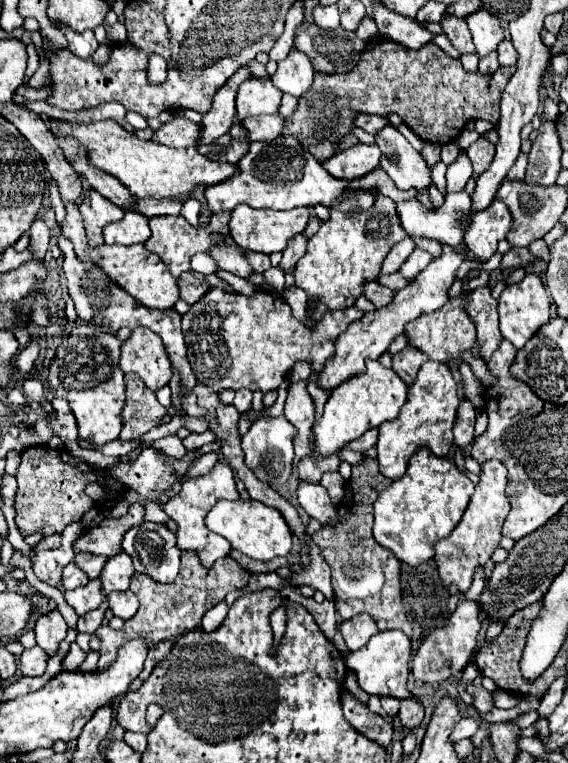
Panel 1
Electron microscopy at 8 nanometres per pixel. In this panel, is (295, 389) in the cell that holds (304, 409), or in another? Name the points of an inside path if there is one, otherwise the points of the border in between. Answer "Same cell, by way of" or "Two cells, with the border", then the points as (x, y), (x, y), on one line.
Same cell, by way of (303, 399)

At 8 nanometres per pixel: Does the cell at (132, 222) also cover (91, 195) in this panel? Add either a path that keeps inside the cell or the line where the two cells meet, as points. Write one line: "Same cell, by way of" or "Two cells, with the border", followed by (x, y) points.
Two cells, with the border (104, 245), (104, 226), (106, 226), (106, 224), (111, 224), (112, 222), (117, 222), (118, 220), (121, 220), (124, 217), (125, 211)

